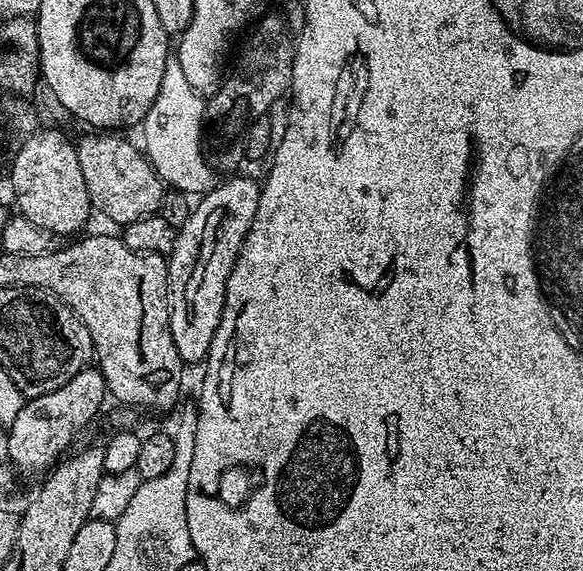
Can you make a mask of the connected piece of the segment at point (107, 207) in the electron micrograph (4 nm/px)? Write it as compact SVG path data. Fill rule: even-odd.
M104 131L92 136L96 137L84 137L75 142L82 179L86 179L89 202L95 208L97 205L117 227L159 214L166 186L147 156L141 150L139 153L124 135Z

